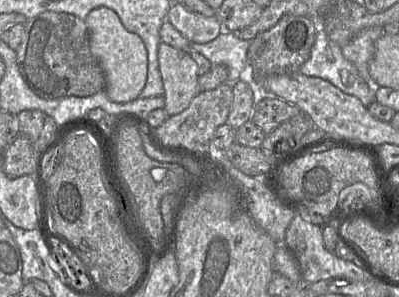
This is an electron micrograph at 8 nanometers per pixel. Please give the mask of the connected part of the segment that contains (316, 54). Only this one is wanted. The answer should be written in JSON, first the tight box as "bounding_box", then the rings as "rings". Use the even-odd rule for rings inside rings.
{"bounding_box":[298,29,376,108],"rings":[[[324,29],[317,31],[310,57],[301,65],[298,72],[305,76],[329,81],[345,94],[357,97],[366,108],[375,101],[376,88],[373,85],[373,80],[372,83],[368,83],[361,77],[356,66],[344,57],[342,48],[328,37]]]}

